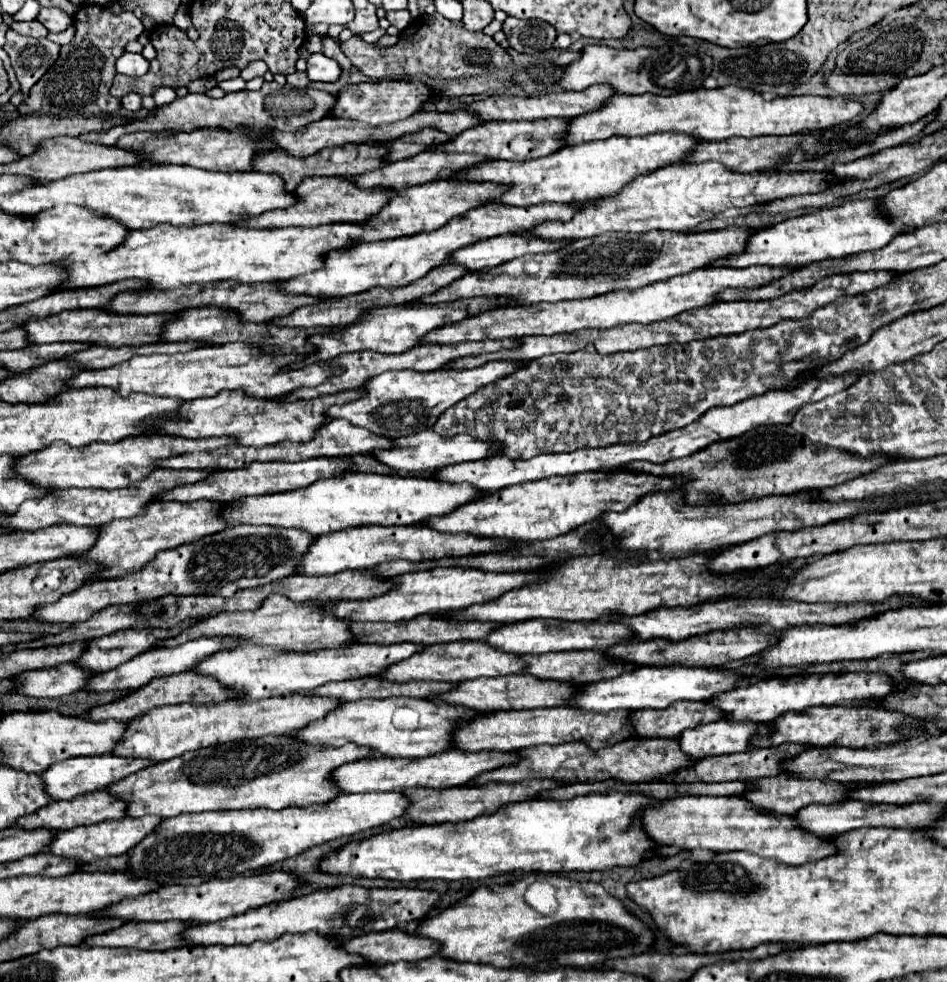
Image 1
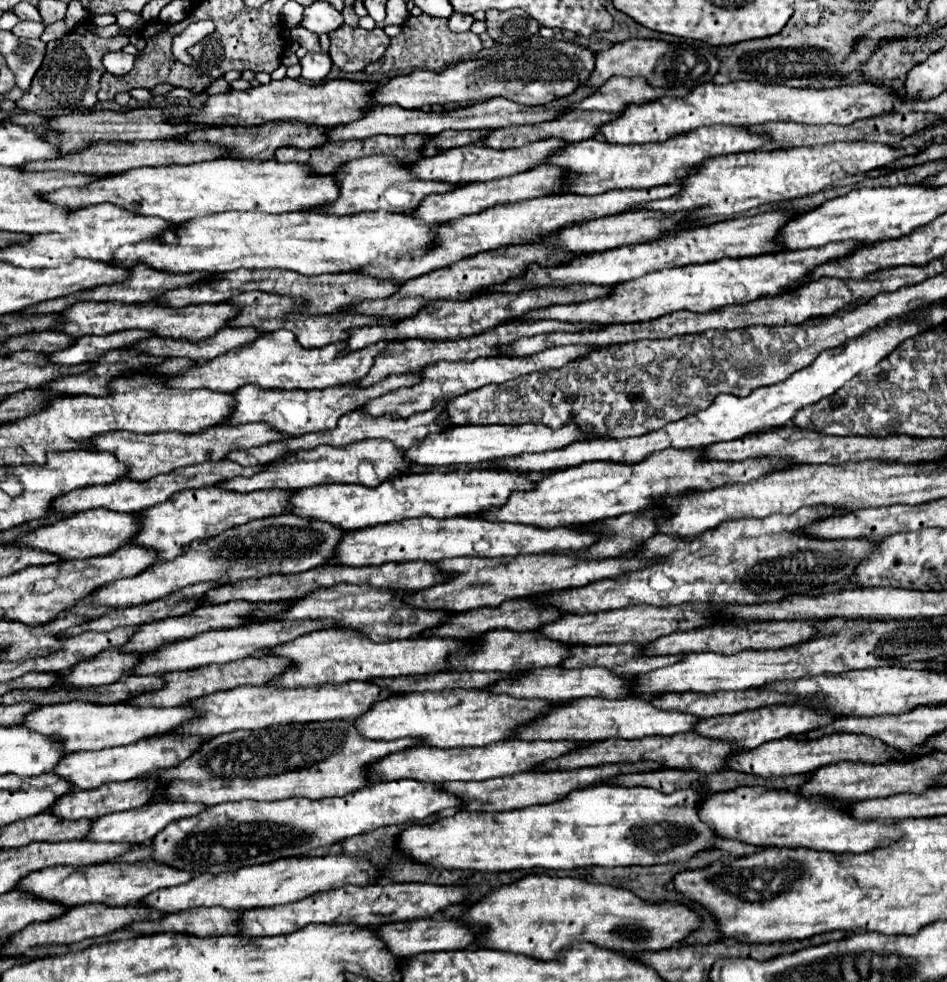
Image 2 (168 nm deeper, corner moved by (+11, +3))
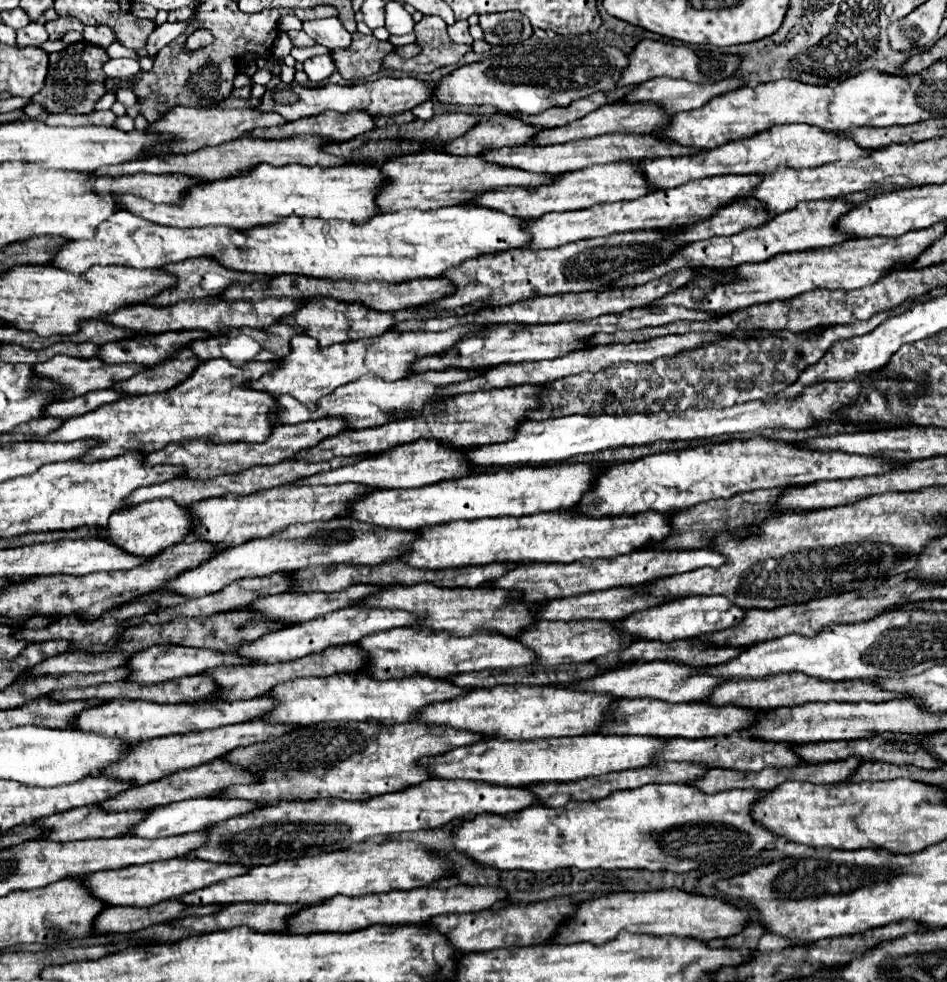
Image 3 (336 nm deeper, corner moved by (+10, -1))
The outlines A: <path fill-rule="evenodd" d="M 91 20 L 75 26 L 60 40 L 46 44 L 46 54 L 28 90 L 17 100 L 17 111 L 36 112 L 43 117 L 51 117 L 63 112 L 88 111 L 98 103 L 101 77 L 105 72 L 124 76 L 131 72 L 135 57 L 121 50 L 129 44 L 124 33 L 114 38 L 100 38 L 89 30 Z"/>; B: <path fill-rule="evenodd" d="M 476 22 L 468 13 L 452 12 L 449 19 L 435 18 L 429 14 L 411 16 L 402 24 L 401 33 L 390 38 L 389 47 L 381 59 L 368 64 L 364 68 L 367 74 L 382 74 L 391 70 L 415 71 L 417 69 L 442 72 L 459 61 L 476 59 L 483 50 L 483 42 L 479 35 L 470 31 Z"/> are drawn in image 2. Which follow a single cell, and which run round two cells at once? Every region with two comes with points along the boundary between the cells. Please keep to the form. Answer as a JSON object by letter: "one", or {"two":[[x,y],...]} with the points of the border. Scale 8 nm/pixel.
{"A":{"two":[[120,50],[108,51],[102,57],[101,62],[105,71]]},"B":{"two":[[448,19],[447,24],[453,31],[469,31]]}}

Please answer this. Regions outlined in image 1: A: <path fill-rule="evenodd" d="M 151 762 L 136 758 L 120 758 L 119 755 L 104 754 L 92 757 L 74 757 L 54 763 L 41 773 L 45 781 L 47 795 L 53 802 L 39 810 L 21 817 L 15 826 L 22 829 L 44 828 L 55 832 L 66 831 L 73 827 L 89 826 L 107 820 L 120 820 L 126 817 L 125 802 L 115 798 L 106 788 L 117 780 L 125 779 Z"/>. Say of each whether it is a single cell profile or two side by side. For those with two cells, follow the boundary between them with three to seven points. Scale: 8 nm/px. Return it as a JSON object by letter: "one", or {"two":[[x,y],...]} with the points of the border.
{"A":{"two":[[105,789],[86,792],[71,799],[53,801]]}}

